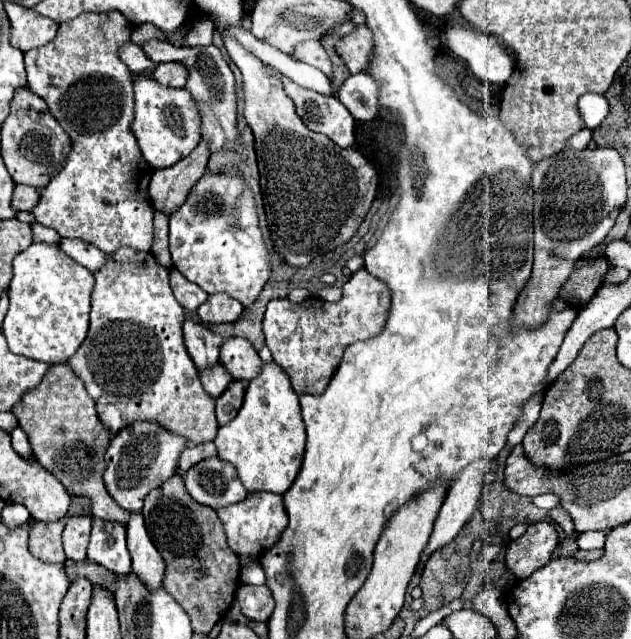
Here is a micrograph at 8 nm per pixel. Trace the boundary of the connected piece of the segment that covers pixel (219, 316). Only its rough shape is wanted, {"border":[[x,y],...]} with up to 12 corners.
{"border":[[208,296],[198,308],[208,324],[236,322],[244,306],[232,296]]}

